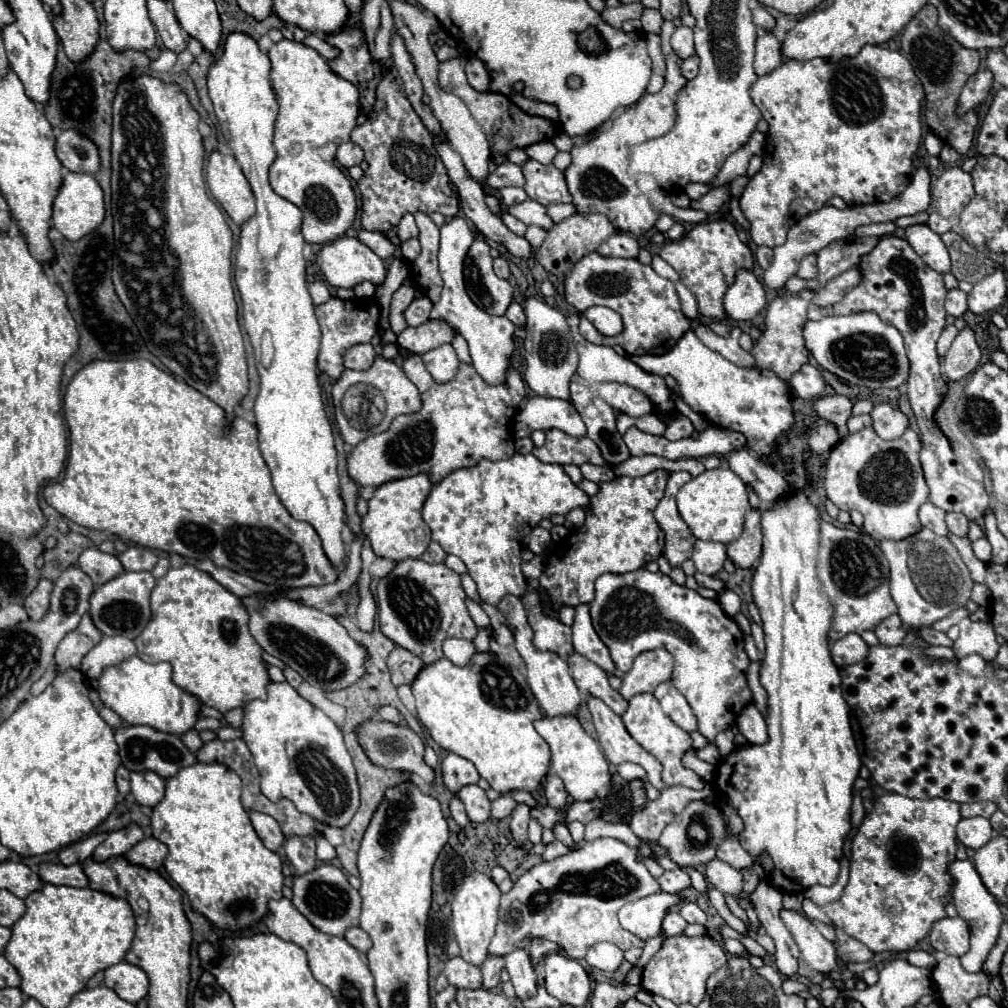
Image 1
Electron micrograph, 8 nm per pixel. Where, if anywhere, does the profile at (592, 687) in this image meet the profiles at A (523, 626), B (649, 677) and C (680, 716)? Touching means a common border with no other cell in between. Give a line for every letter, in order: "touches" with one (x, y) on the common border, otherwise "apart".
A: touches (576, 686)
B: touches (621, 696)
C: apart

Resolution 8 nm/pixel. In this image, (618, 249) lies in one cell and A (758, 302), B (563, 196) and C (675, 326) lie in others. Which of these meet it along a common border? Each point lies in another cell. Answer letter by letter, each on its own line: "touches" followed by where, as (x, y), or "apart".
A: apart
B: apart
C: touches (615, 256)

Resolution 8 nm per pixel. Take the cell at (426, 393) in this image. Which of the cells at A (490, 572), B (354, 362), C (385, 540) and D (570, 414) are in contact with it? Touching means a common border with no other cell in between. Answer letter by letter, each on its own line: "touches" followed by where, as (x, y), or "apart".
A: touches (474, 464)
B: apart
C: touches (406, 478)
D: touches (515, 416)

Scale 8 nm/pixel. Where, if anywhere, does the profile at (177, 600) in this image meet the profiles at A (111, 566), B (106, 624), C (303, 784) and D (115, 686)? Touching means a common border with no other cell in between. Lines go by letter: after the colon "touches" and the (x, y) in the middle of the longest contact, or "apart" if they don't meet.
A: apart
B: touches (150, 611)
C: touches (260, 699)
D: touches (171, 676)

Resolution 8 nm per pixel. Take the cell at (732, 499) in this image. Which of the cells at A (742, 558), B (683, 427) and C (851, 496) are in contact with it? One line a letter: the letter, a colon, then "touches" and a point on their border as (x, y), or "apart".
A: touches (742, 529)
B: apart
C: apart

